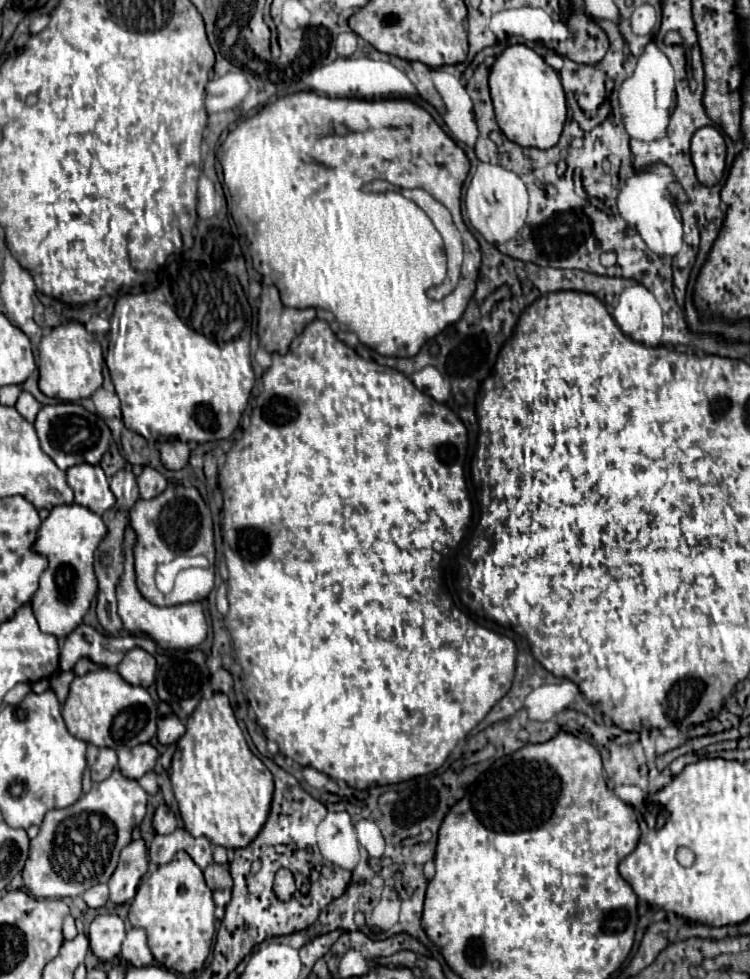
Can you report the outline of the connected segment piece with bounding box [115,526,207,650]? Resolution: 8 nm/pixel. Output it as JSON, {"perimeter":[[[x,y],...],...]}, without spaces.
{"perimeter":[[[131,526],[125,528],[123,534],[123,576],[117,582],[117,614],[123,620],[123,628],[131,634],[147,634],[151,636],[161,648],[165,650],[187,650],[187,648],[195,648],[199,646],[205,636],[207,636],[207,620],[203,614],[203,608],[199,602],[189,602],[189,604],[177,604],[177,606],[155,606],[151,602],[147,602],[137,586],[135,586],[135,570],[133,570],[133,544],[135,544],[135,532]]]}

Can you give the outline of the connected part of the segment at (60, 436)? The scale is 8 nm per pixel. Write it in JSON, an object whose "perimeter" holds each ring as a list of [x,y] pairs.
{"perimeter":[[[63,402],[63,404],[53,404],[53,406],[43,406],[35,418],[35,430],[41,442],[41,450],[61,468],[67,470],[69,466],[75,464],[99,464],[101,456],[107,452],[109,448],[109,440],[111,440],[111,430],[107,428],[107,424],[103,422],[103,418],[99,418],[97,414],[87,412],[83,406],[79,404],[71,404],[71,402]]]}

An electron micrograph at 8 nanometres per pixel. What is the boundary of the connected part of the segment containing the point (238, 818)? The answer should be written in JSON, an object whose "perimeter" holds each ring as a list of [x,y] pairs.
{"perimeter":[[[217,692],[213,698],[201,700],[185,725],[186,732],[177,742],[171,764],[171,784],[185,830],[191,836],[207,836],[223,848],[249,846],[261,832],[271,810],[271,772],[249,750],[225,694]]]}

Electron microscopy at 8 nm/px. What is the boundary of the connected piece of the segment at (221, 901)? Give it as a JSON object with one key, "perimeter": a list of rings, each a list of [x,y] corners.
{"perimeter":[[[209,864],[205,868],[205,880],[213,892],[215,904],[219,908],[223,908],[231,900],[231,890],[233,890],[233,880],[231,880],[229,868],[221,866],[221,864]]]}

